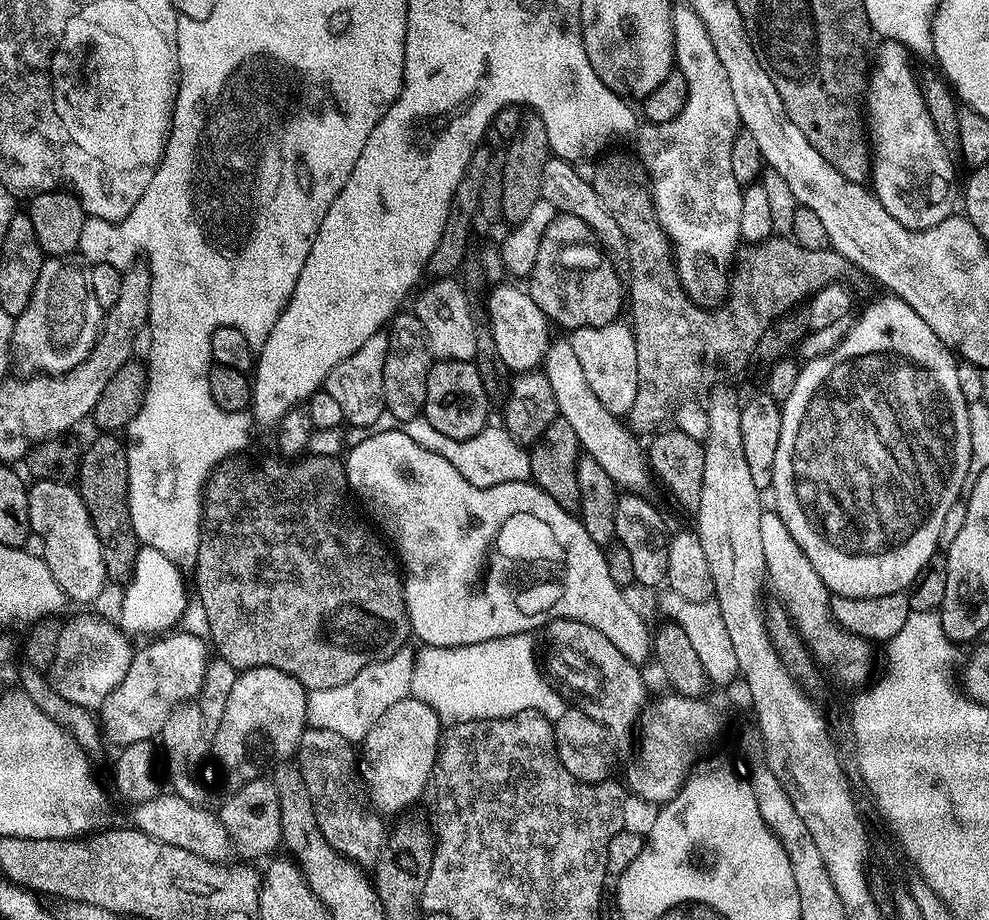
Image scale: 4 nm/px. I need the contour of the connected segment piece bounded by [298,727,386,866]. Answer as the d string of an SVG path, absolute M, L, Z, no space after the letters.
M309 727L300 739L298 763L312 795L312 809L321 834L336 852L359 866L375 865L386 847L385 817L368 808L356 777L358 752L354 744L332 730Z

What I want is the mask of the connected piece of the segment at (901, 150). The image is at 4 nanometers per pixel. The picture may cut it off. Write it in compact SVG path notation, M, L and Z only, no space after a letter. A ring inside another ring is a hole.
M885 41L880 49L874 52L874 71L866 80L866 132L870 137L870 155L872 157L872 166L870 169L870 188L876 193L878 202L882 202L882 206L886 206L886 214L890 214L890 218L894 218L910 229L911 232L924 232L930 226L938 226L938 222L942 222L946 217L953 215L955 206L958 204L958 180L956 184L956 168L952 165L953 157L942 146L942 138L938 138L938 130L934 130L934 122L930 118L930 114L926 110L926 102L922 102L920 87L916 85L917 75L912 72L908 66L906 58L907 53L895 41Z

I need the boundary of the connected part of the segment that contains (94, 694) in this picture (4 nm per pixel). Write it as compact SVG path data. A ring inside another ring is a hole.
M76 616L61 627L50 679L54 690L67 702L86 709L99 709L107 696L126 678L134 644L113 621L112 624L100 616Z

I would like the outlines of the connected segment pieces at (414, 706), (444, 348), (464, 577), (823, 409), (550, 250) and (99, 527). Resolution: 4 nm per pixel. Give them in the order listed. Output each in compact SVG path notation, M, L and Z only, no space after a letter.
M407 698L395 702L390 710L378 718L376 725L362 741L362 760L368 763L368 780L376 795L375 803L385 813L400 812L410 807L427 788L429 791L430 781L436 771L436 754L440 750L441 739L440 715L421 700Z
M436 278L431 282L433 284L425 283L415 293L417 296L414 305L418 322L422 322L429 357L436 360L475 361L478 356L478 331L476 332L476 320L472 317L472 304L468 301L463 286L456 278Z
M388 432L384 434L377 434L374 438L369 438L366 442L361 442L357 445L349 447L346 452L346 457L348 456L348 460L345 459L343 461L344 466L344 475L348 477L348 486L349 489L353 493L356 492L361 496L362 499L368 503L368 508L370 511L376 515L376 520L378 523L384 527L383 535L387 537L389 541L390 539L396 543L396 548L400 551L400 560L399 563L402 565L402 589L404 591L404 609L408 612L408 627L410 629L411 635L413 637L417 636L421 641L419 642L421 645L430 647L430 648L464 648L467 644L477 644L478 642L490 642L494 638L506 638L507 636L517 636L518 634L522 634L523 632L532 634L536 631L543 629L544 625L548 623L550 620L557 620L558 618L570 618L571 620L577 620L578 622L586 622L590 626L594 626L594 630L602 630L602 634L606 634L606 638L610 638L610 642L614 642L614 646L618 646L618 650L622 650L622 654L625 656L627 660L629 660L632 664L640 666L643 665L644 659L649 659L650 656L650 628L648 632L648 628L644 625L644 620L640 617L640 612L635 608L634 605L631 604L630 601L627 600L625 589L619 588L614 582L614 578L610 578L610 566L608 565L607 555L602 551L601 545L598 545L594 542L592 538L590 538L590 534L586 534L586 530L583 526L580 525L579 519L569 509L563 508L562 506L558 506L558 502L554 502L554 498L550 498L550 494L546 494L542 489L536 487L535 484L531 482L522 482L522 481L508 481L502 485L494 485L489 488L479 488L478 486L471 485L470 482L466 480L458 472L457 469L454 468L446 460L446 458L439 456L438 453L432 453L430 450L424 449L422 446L418 444L418 442L414 442L414 440L410 437L407 437L406 434L400 432Z
M884 294L881 300L876 300L849 327L844 340L837 348L830 350L816 360L807 361L799 369L794 390L790 398L782 401L782 434L778 434L778 454L774 454L774 478L770 495L776 499L774 510L786 522L786 530L790 530L794 542L802 546L802 554L810 558L810 566L818 570L818 578L827 586L829 593L850 598L874 598L882 594L904 592L918 578L918 570L926 566L941 547L939 535L942 534L942 524L946 512L961 499L961 490L966 480L971 462L970 414L969 397L962 383L962 372L956 369L957 357L952 349L947 348L914 314L906 302L897 296Z
M558 214L554 222L546 226L546 234L542 234L538 258L526 290L549 321L553 325L561 324L565 330L614 324L620 307L623 309L626 304L626 284L615 267L599 238L582 218Z
M100 434L92 445L83 449L80 458L78 489L86 510L89 511L94 531L101 543L105 570L112 580L127 582L132 579L136 565L136 553L142 545L134 534L130 522L130 474L128 473L128 450L123 439L116 434Z

